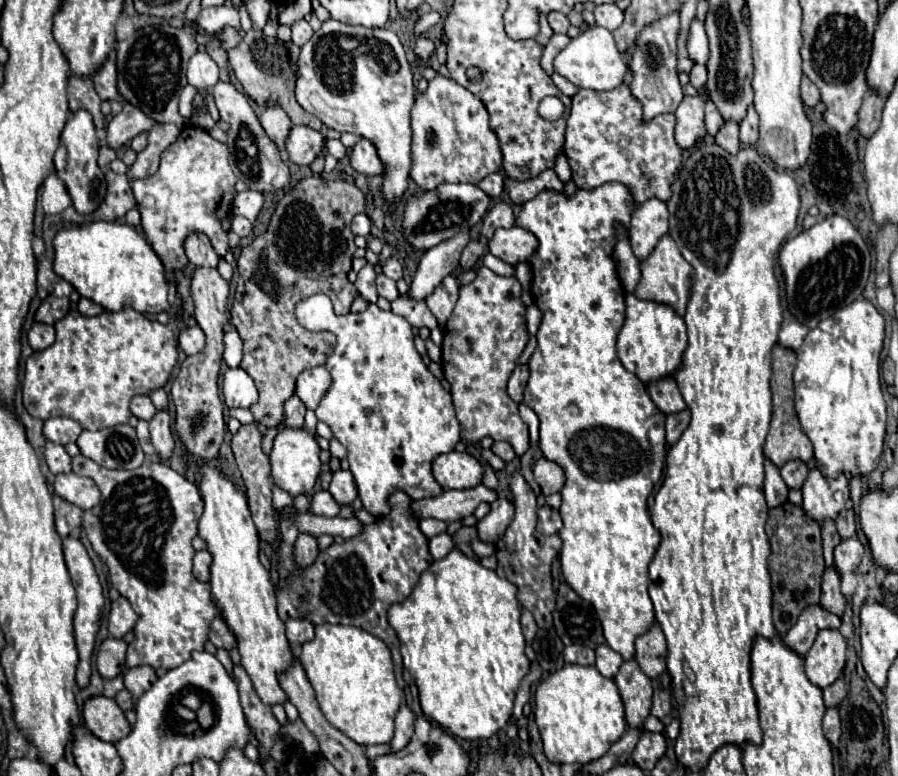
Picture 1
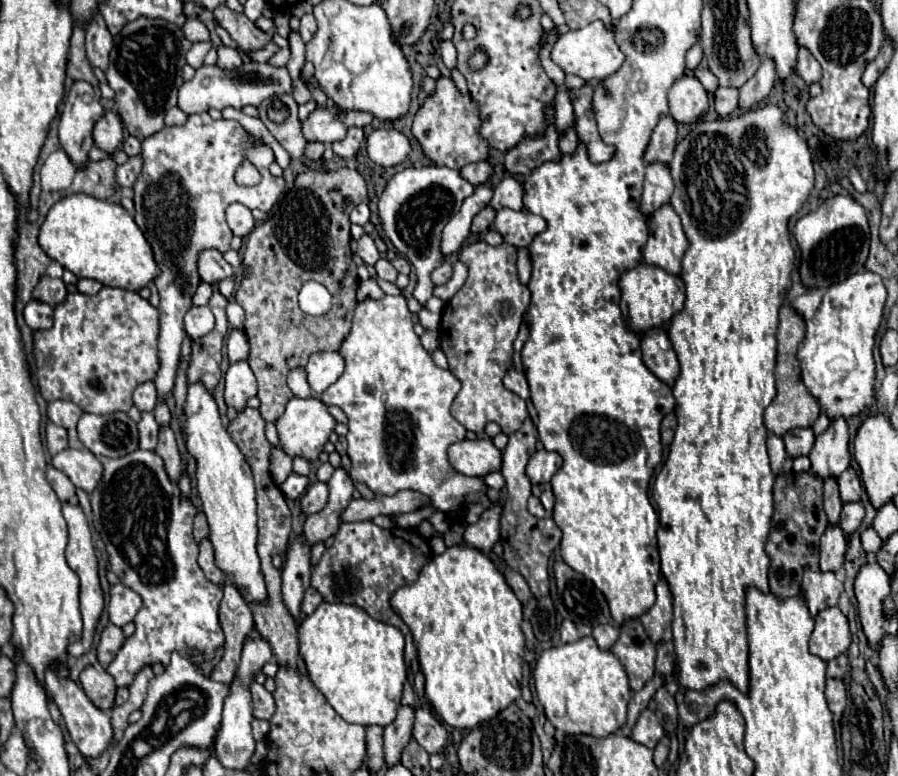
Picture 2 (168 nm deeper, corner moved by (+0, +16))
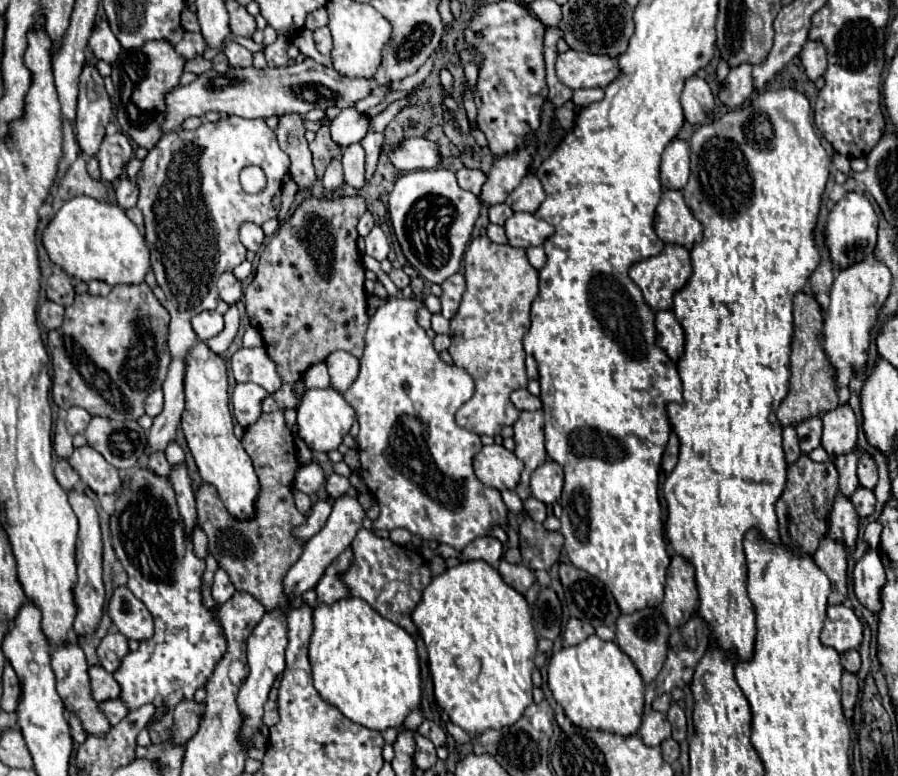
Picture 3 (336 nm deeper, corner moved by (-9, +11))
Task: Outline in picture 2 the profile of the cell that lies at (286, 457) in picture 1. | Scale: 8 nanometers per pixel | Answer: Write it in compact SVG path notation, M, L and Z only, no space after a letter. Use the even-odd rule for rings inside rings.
M316 396L304 398L304 400L292 398L286 404L286 412L276 420L276 430L278 430L280 446L286 456L290 456L290 458L300 456L308 462L314 462L320 456L330 432L334 430L334 424L336 424L336 420L328 414L326 404L320 398L316 398Z

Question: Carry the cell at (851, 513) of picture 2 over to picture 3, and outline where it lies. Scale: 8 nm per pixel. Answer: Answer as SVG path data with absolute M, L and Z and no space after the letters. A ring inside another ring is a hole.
M859 485L859 487L855 489L855 493L851 495L851 501L853 501L859 517L867 517L867 515L871 515L873 509L875 509L875 495L873 495L873 491L871 491L871 489L865 489L865 487L861 487L861 485Z

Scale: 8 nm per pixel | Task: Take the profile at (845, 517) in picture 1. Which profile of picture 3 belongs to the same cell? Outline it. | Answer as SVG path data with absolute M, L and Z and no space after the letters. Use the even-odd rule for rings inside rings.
M865 453L859 459L859 467L857 467L857 477L859 477L859 485L865 485L867 489L873 489L877 483L877 465L875 459Z

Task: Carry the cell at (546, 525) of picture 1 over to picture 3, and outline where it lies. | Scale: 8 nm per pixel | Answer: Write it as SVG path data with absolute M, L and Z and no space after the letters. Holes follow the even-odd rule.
M527 497L527 499L523 501L523 505L525 505L525 513L527 513L533 521L539 521L539 523L545 521L547 507L545 507L541 501L537 501L535 497Z

